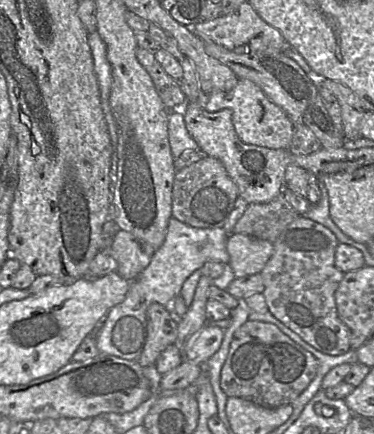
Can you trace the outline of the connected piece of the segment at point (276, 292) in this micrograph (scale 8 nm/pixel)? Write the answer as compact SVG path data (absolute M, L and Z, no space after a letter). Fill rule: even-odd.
M299 216L279 235L273 244L273 253L261 271L264 280L263 295L268 311L316 350L328 355L343 355L351 349L351 330L338 316L335 292L344 273L335 266L339 241L327 227L304 216Z

